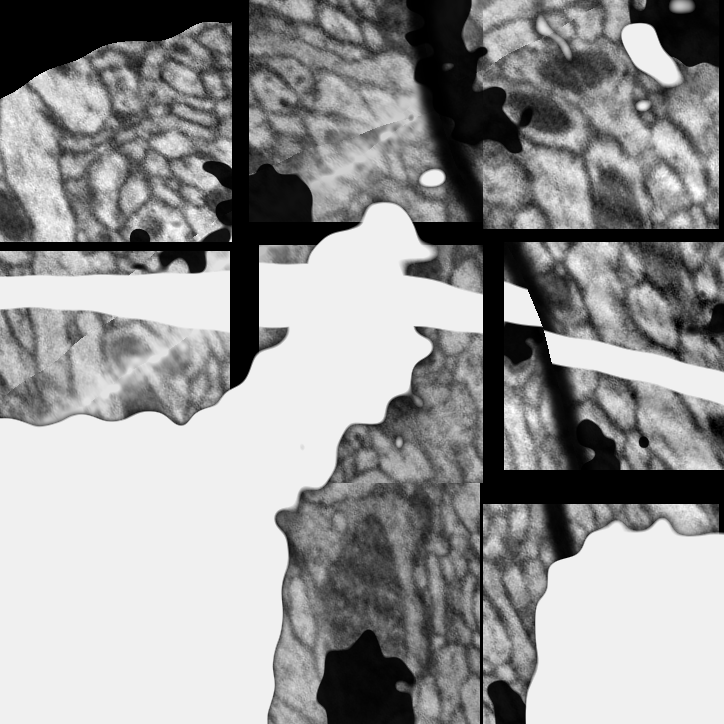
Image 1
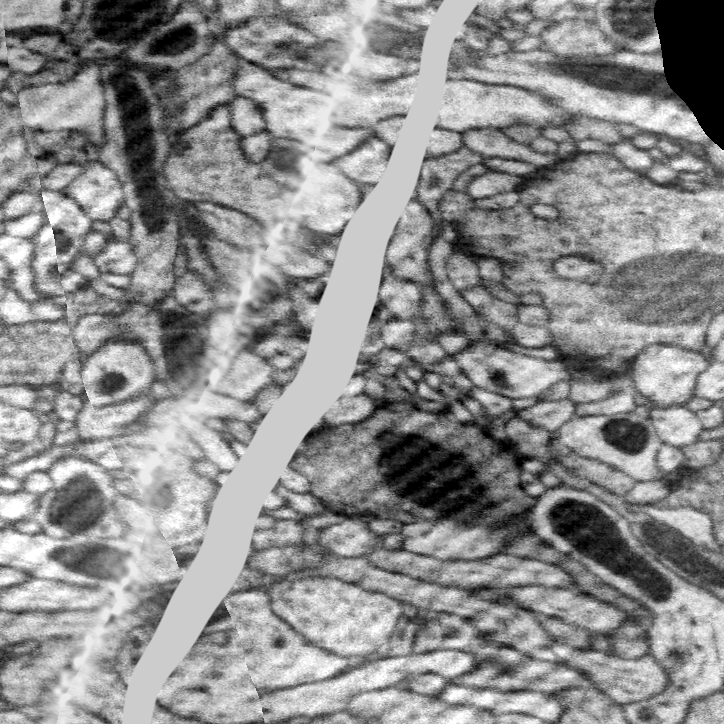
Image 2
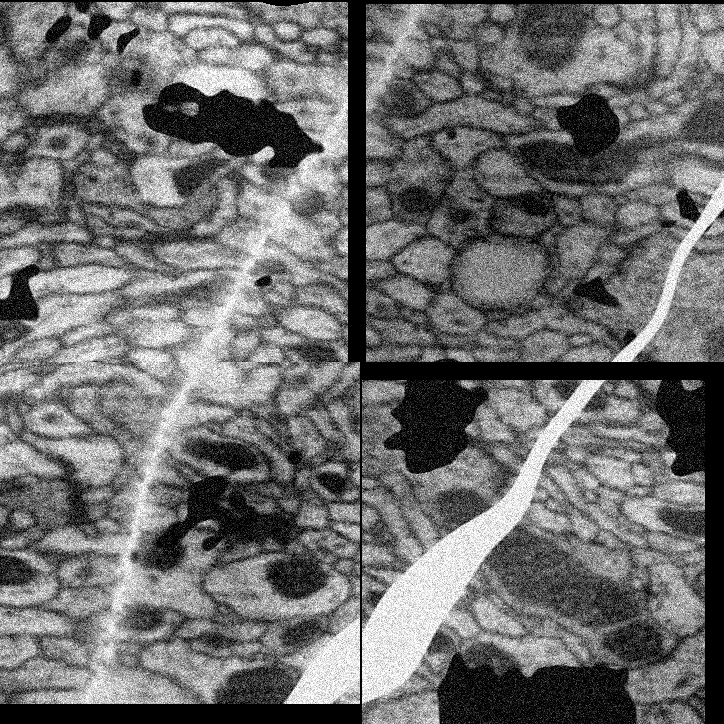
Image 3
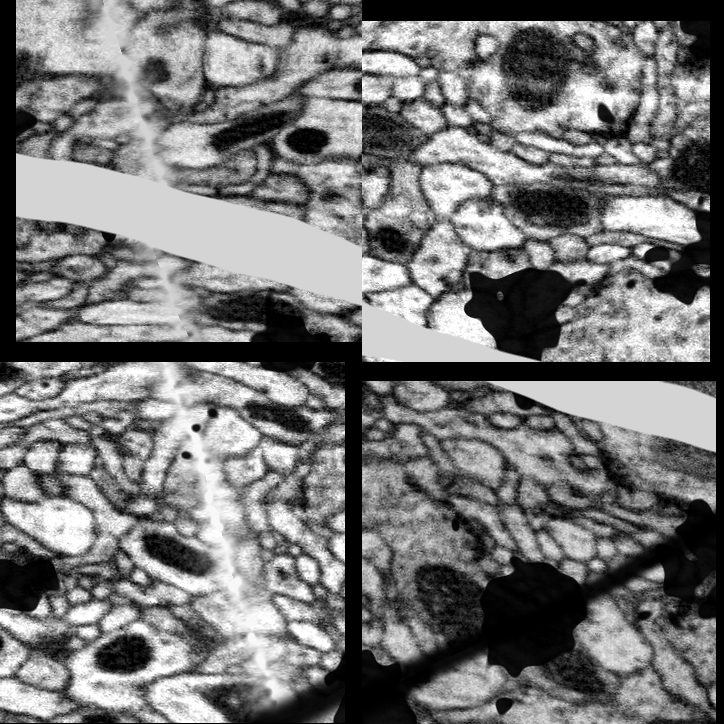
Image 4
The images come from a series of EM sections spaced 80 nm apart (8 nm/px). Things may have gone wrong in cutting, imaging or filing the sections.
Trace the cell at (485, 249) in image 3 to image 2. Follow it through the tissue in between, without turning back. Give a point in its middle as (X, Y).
(408, 255)

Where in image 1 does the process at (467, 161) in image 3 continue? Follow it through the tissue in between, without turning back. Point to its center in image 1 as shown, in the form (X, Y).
(651, 313)

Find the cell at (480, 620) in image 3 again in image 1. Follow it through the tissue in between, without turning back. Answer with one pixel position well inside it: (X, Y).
(302, 618)

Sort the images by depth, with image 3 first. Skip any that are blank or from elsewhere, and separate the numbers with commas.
3, 4, 1, 2

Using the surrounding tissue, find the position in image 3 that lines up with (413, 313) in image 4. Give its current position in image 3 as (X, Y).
(443, 267)

